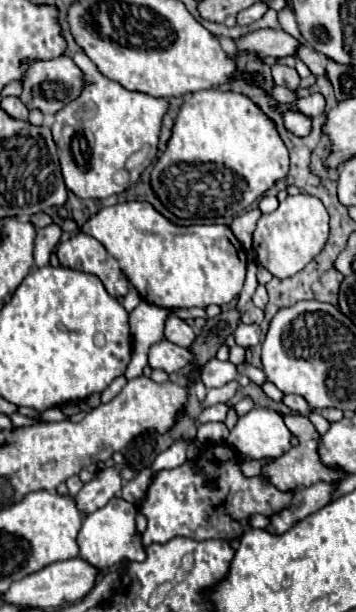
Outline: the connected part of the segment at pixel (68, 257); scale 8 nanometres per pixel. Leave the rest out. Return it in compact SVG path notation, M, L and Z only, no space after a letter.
M79 233L69 241L61 243L57 249L59 263L71 269L79 269L85 273L97 275L109 295L121 299L129 291L129 279L121 273L117 261L107 253L107 249L87 233Z

